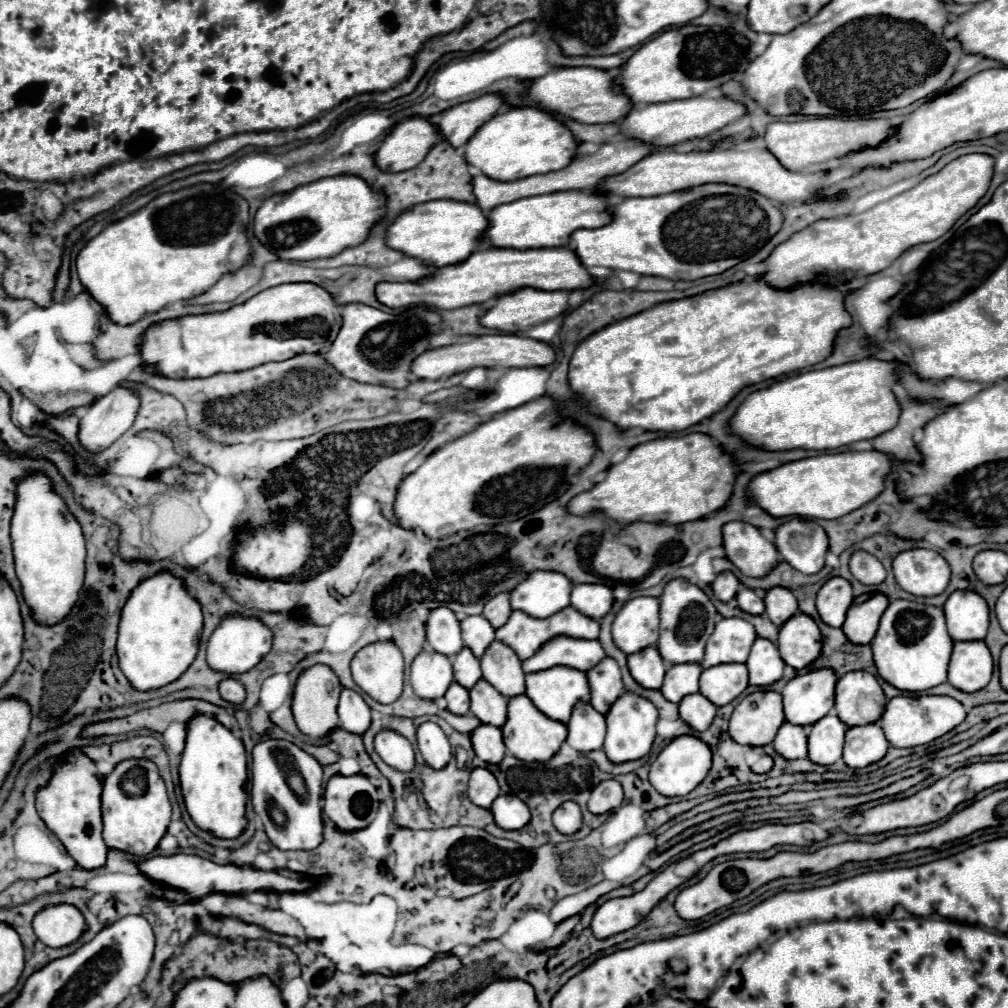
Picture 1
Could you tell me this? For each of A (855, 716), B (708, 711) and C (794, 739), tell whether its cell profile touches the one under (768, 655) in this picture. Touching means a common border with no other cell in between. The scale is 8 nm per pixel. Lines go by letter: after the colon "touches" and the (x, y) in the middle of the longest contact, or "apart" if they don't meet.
A: apart
B: apart
C: apart

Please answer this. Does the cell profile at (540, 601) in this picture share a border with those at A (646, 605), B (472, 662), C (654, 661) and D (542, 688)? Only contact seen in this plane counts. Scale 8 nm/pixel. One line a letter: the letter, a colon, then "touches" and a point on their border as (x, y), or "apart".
A: apart
B: apart
C: apart
D: apart

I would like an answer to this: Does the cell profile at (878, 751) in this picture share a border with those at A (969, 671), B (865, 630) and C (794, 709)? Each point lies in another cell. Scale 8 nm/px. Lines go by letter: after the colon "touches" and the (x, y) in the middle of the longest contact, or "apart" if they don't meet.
A: apart
B: apart
C: apart

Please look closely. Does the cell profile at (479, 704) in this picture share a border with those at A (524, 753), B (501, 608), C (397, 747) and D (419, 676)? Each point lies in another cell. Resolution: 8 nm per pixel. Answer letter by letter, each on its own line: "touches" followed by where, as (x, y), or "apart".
A: touches (506, 714)
B: apart
C: apart
D: apart

